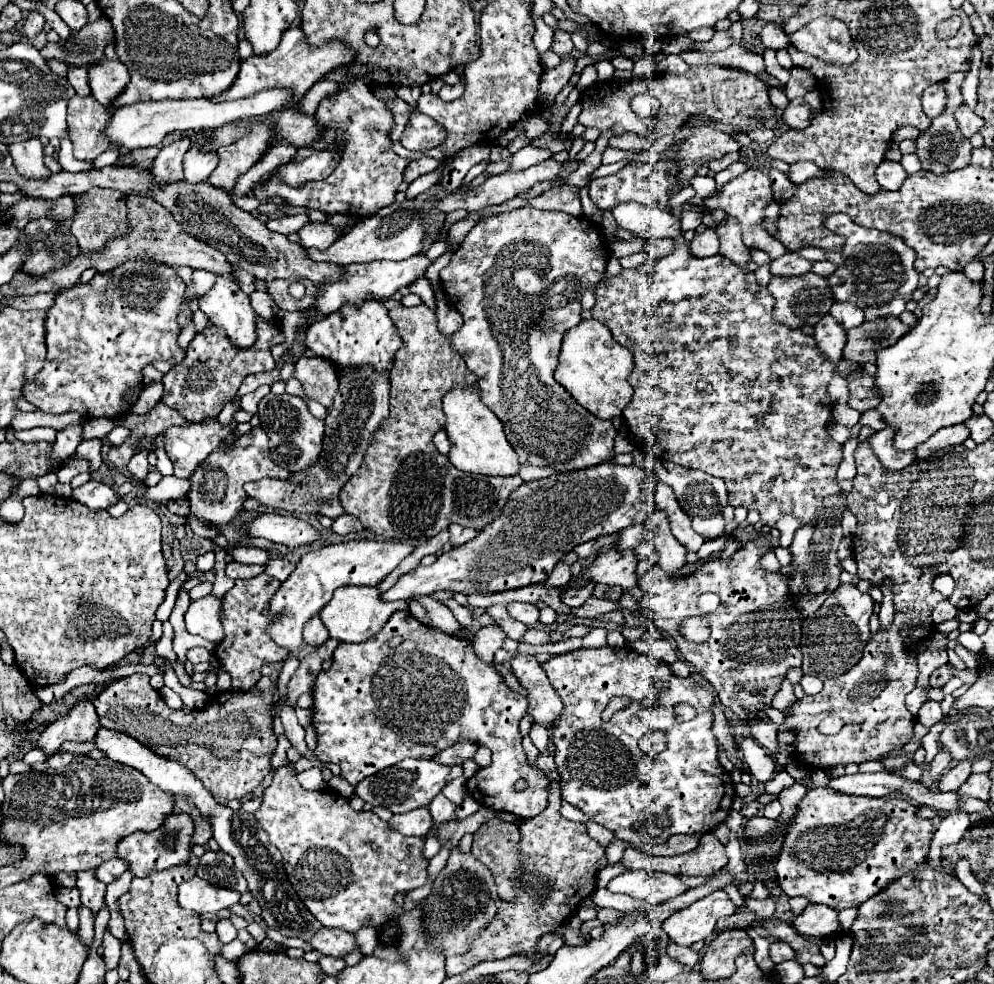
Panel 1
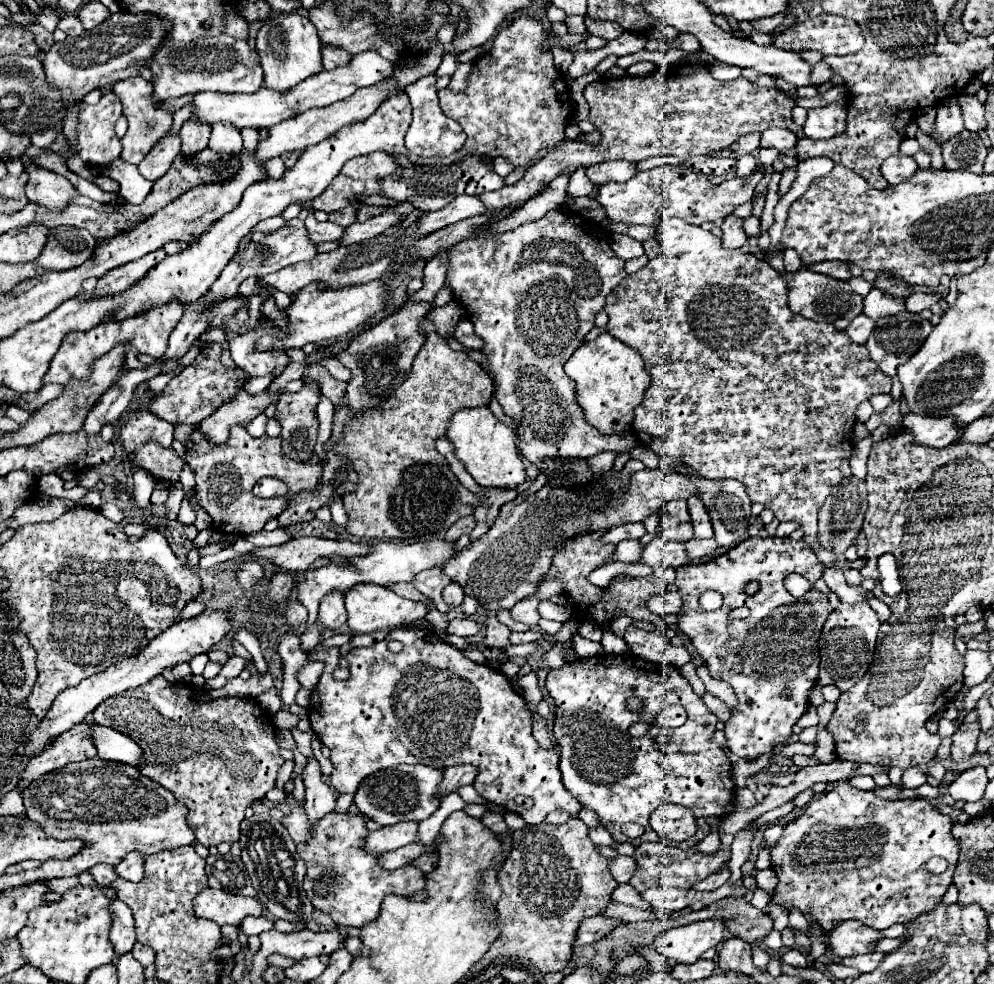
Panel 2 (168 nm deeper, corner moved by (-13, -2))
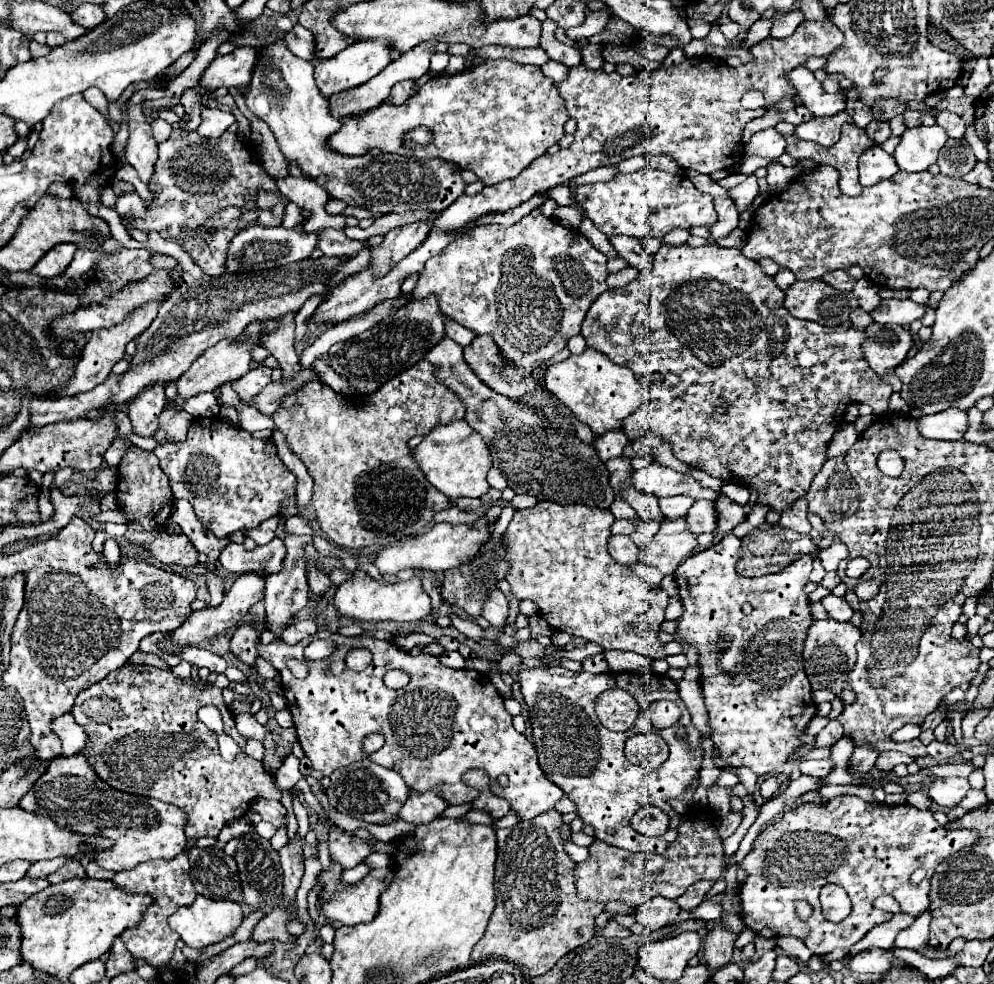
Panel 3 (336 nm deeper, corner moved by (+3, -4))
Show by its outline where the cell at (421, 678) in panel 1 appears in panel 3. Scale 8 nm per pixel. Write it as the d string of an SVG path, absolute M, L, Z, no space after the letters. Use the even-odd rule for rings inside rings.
M320 630L314 636L300 640L296 646L288 646L282 640L274 640L266 646L258 642L258 654L280 672L298 742L312 760L312 768L322 772L322 776L330 776L338 768L368 758L370 762L400 772L412 792L424 792L436 784L444 784L442 794L450 804L468 804L480 796L480 790L466 786L462 774L470 768L480 768L490 778L490 792L506 798L520 820L532 820L538 814L552 810L564 796L538 766L536 748L524 734L514 730L512 716L504 708L504 698L486 674L446 668L436 656L426 652L412 656L390 640L350 640L356 638L342 638L328 630ZM320 638L330 638L336 644L334 652L324 660L306 662L304 648ZM354 648L370 648L374 654L372 664L362 672L350 670L344 662L346 654ZM288 658L306 662L308 676L296 678L286 666ZM390 670L406 672L410 676L408 686L402 690L386 688L382 678ZM368 734L384 736L384 746L372 754L362 752L362 740ZM500 774L510 778L506 788L500 788L496 782Z

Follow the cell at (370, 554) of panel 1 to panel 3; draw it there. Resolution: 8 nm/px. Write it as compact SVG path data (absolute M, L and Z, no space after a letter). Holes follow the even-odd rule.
M434 524L432 530L428 530L422 536L416 536L412 540L402 542L400 546L388 546L380 552L376 552L374 566L380 570L380 574L396 576L398 572L410 568L410 570L430 570L430 572L444 572L448 568L456 568L460 562L466 562L468 558L476 556L480 544L484 544L490 536L490 528L470 528L470 524Z

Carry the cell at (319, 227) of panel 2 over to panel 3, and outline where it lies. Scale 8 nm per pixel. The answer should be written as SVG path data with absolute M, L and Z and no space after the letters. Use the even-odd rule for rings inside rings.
M324 228L316 232L316 236L318 236L318 248L326 256L356 256L358 250L366 248L366 242L350 240L342 230L334 228Z

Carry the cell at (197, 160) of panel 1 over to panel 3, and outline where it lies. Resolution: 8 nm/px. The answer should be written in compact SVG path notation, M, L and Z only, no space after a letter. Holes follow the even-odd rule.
M204 108L204 110L202 110L202 124L198 126L196 132L198 132L202 138L220 138L220 136L226 132L226 128L228 128L230 124L234 124L234 122L236 122L236 118L234 118L234 114L228 112L228 110Z

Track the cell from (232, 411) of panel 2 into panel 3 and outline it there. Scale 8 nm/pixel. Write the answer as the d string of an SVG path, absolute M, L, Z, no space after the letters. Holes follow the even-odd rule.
M310 368L310 370L300 370L300 376L296 376L292 382L280 380L280 382L276 382L276 384L268 384L260 394L254 396L252 406L254 406L260 414L272 416L272 414L278 410L280 402L284 400L284 396L288 396L290 392L294 392L296 388L300 388L300 386L306 384L308 380L318 380L318 378L316 378L316 372L314 372L312 368Z

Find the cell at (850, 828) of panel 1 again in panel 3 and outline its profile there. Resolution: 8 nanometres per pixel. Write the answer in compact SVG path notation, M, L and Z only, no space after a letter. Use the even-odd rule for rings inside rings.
M852 794L836 796L820 806L800 804L788 810L778 822L768 824L756 838L752 852L740 862L748 872L740 886L740 916L748 928L764 938L800 938L812 954L826 954L836 948L848 950L870 928L894 916L892 912L874 908L878 896L894 896L900 910L914 918L928 910L930 878L936 866L974 842L976 832L946 830L934 820L930 810L922 812L912 804L874 806ZM918 868L926 870L926 878L920 884L912 884L910 874ZM826 882L842 886L852 900L852 912L840 924L822 916L818 892ZM796 900L806 900L814 908L812 916L804 922L796 918Z

